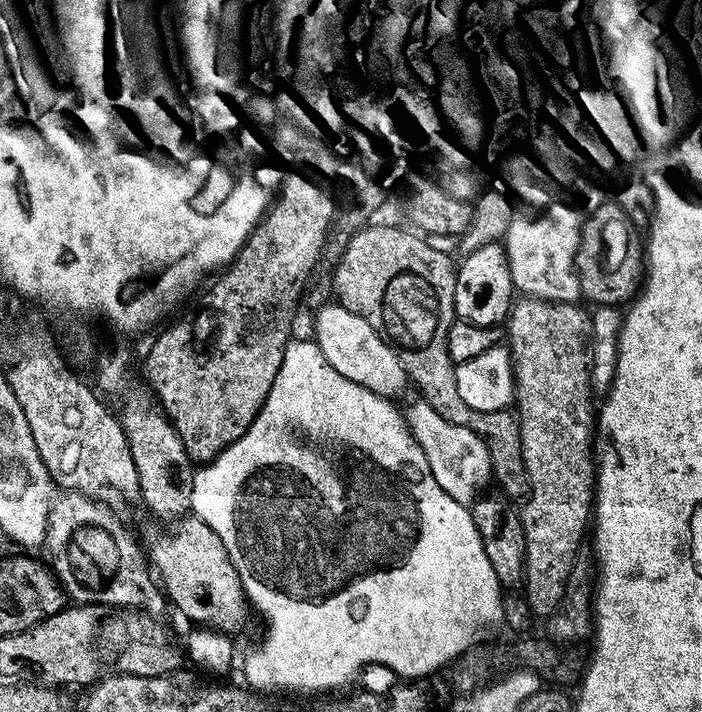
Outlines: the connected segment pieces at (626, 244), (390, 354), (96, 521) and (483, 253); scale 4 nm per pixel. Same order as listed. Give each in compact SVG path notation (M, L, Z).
M606 202L598 206L598 210L594 210L583 221L576 251L576 277L580 283L580 295L585 301L589 300L589 305L624 306L635 297L641 287L646 267L646 256L644 252L640 253L636 236L637 229L633 228L616 202Z
M338 302L331 303L317 314L314 333L316 344L322 350L326 362L330 362L330 366L334 366L334 370L338 370L342 378L350 378L350 382L358 382L358 386L379 396L396 398L410 384L402 362L398 362L398 354L394 354L394 350L390 350L390 346L382 342L370 322L366 322L366 318L350 314L350 310L346 310Z
M65 491L57 495L49 510L43 547L48 550L47 563L55 572L67 599L77 605L113 604L116 610L140 609L148 614L162 611L164 604L166 608L166 600L158 591L157 581L142 555L142 548L140 552L135 538L110 509L95 502L89 495Z
M497 242L490 246L482 246L467 253L463 259L457 267L453 315L480 328L503 325L514 303L510 262L505 245Z

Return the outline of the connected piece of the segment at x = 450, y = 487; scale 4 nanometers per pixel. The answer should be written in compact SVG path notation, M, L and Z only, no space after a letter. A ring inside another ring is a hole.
M416 398L404 412L404 420L412 431L412 437L422 446L422 454L426 454L426 462L430 466L430 474L434 474L434 482L454 498L456 504L471 506L482 496L483 489L493 483L490 450L486 450L486 442L474 434L474 430L466 430L466 426L454 426L454 422L446 422L434 406L430 406L422 398Z

